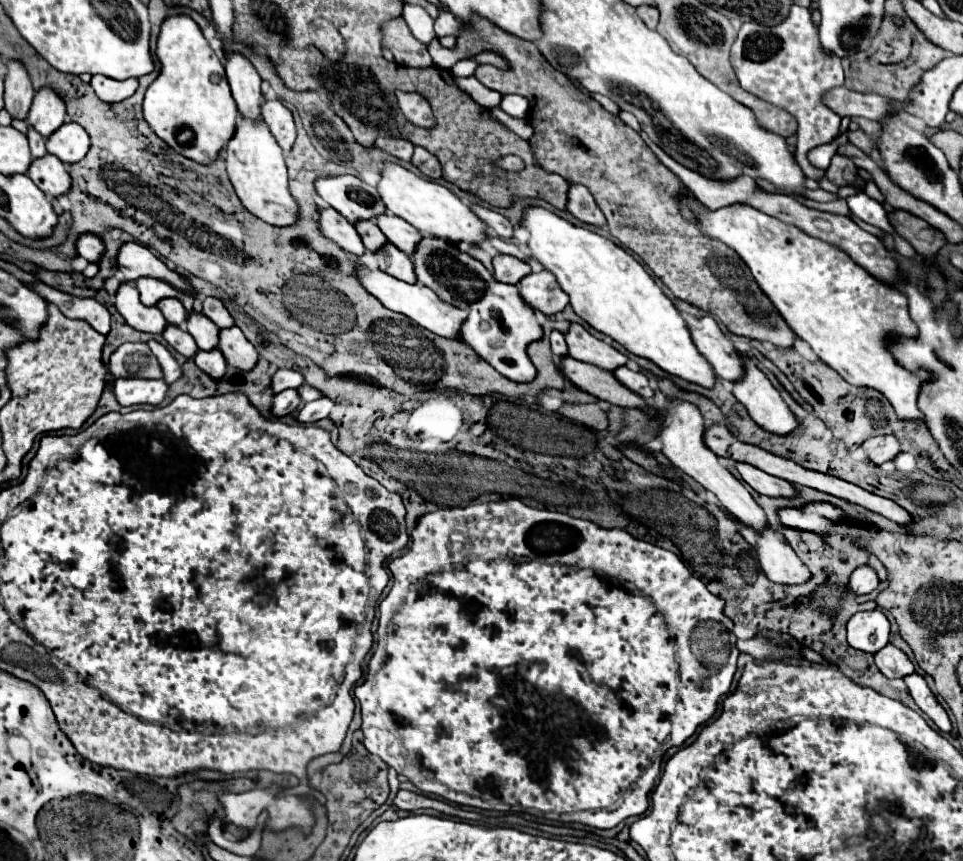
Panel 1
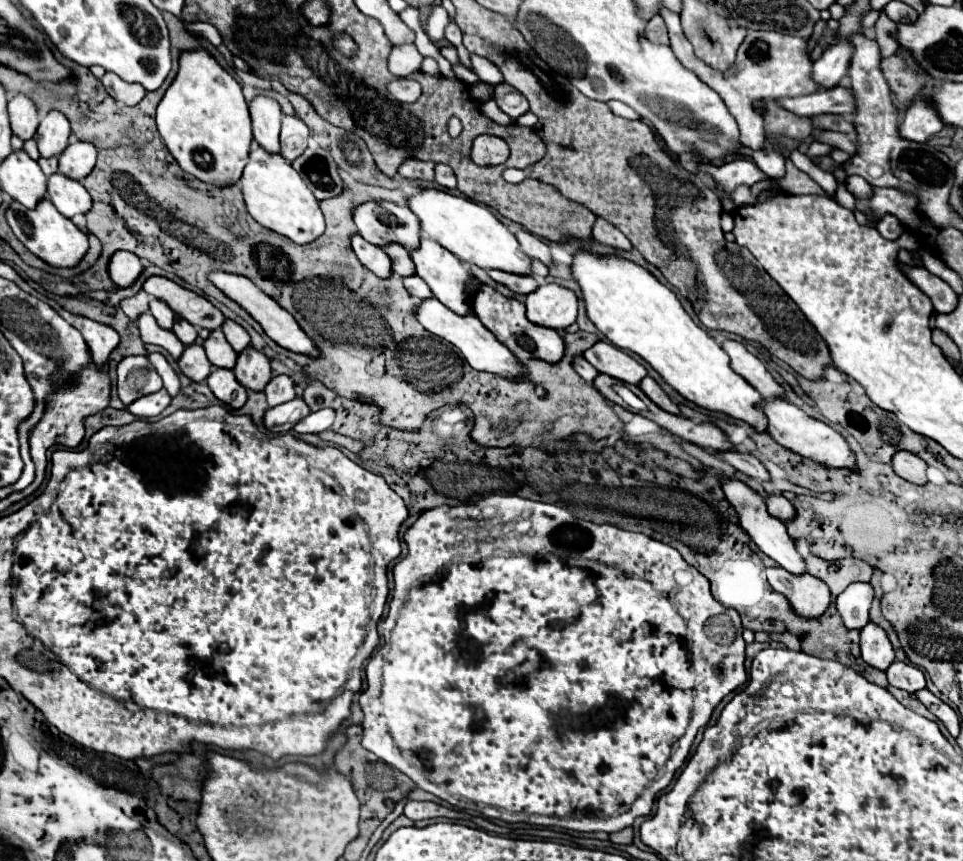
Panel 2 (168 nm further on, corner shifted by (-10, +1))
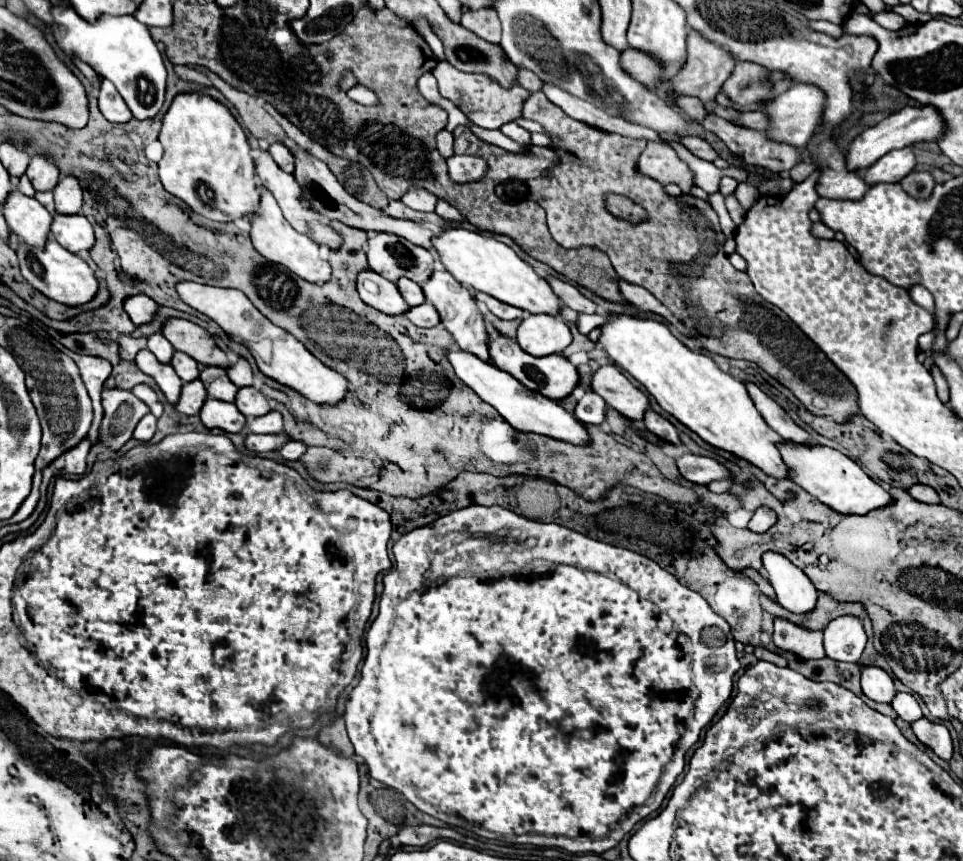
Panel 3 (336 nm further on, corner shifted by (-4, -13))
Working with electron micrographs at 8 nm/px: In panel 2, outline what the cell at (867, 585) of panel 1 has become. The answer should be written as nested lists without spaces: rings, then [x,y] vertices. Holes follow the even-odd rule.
[[[851,583],[835,599],[835,607],[843,619],[845,629],[861,631],[869,623],[871,601],[873,601],[873,587],[869,583]]]

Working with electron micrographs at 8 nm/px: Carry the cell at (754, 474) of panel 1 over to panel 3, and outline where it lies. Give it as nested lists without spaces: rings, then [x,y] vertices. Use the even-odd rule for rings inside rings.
[[[693,453],[681,455],[677,459],[677,467],[679,467],[679,473],[687,481],[701,483],[701,485],[707,485],[711,481],[721,481],[721,479],[727,479],[727,481],[735,479],[735,475],[727,467],[723,467],[719,461],[715,461],[711,457],[693,455]]]

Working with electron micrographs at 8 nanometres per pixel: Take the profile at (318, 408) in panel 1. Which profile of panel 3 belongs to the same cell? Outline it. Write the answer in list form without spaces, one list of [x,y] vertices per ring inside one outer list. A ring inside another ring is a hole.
[[[289,441],[279,453],[283,455],[283,459],[293,461],[293,459],[301,459],[301,455],[305,453],[305,449],[307,449],[307,445],[303,441]]]

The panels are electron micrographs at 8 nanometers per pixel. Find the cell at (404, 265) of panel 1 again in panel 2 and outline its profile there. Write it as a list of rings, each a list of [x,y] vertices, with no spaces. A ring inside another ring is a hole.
[[[413,275],[413,277],[405,277],[405,279],[403,279],[403,285],[405,285],[405,289],[409,291],[409,295],[413,295],[413,297],[417,297],[417,299],[433,297],[429,285],[427,285],[421,277],[417,277],[417,275]]]

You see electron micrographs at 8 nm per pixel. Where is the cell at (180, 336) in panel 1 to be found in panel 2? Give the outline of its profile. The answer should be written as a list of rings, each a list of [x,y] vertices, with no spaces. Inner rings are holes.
[[[189,345],[185,347],[181,359],[179,359],[179,369],[185,377],[189,377],[195,383],[201,383],[209,377],[211,373],[211,363],[207,359],[207,353],[199,345]]]

